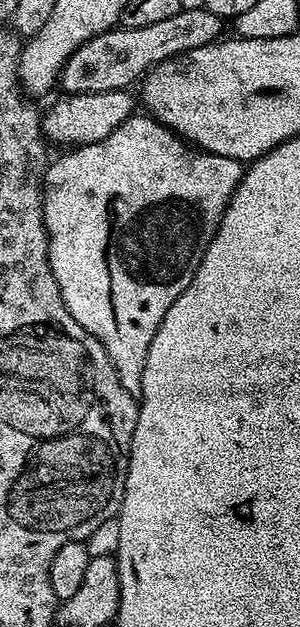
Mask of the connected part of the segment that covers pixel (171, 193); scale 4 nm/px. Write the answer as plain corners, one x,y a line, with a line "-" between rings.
134,113
111,137
103,137
103,141
95,141
91,145
73,147
66,155
61,155
57,160
50,162
45,169
45,181
43,184
43,198
41,208
45,218
45,228
49,234
49,264
51,273
55,273
55,281
59,285
59,293
75,321
91,333
103,345
107,357
113,363
117,371
119,381
127,393
134,397
140,396
143,389
143,365
147,361
147,349
151,349
151,341
163,321
167,317
167,309
175,305
179,293
191,285
193,275
199,269
203,257
213,240
213,234
221,223
223,213
235,193
243,174
242,160
231,157
219,157
215,153
207,153
200,149
194,149
186,143
180,135
176,135
169,127
164,127
158,119
154,119
145,113

